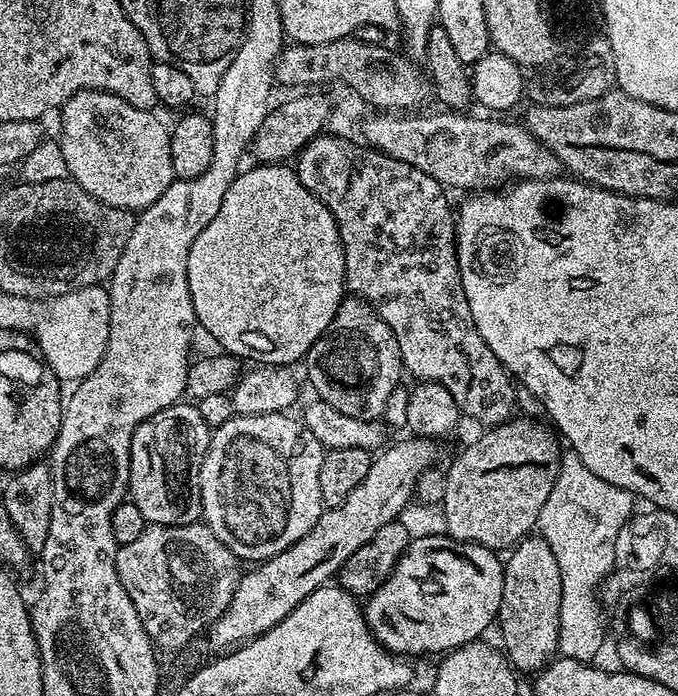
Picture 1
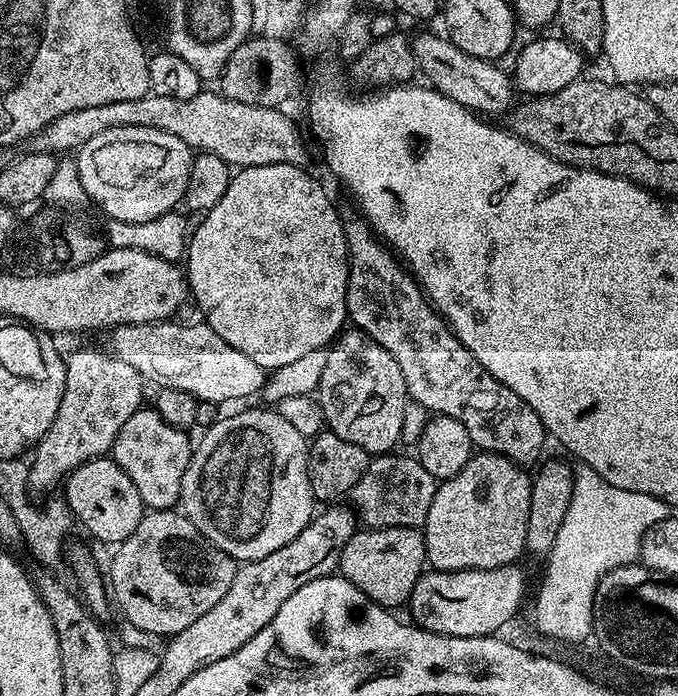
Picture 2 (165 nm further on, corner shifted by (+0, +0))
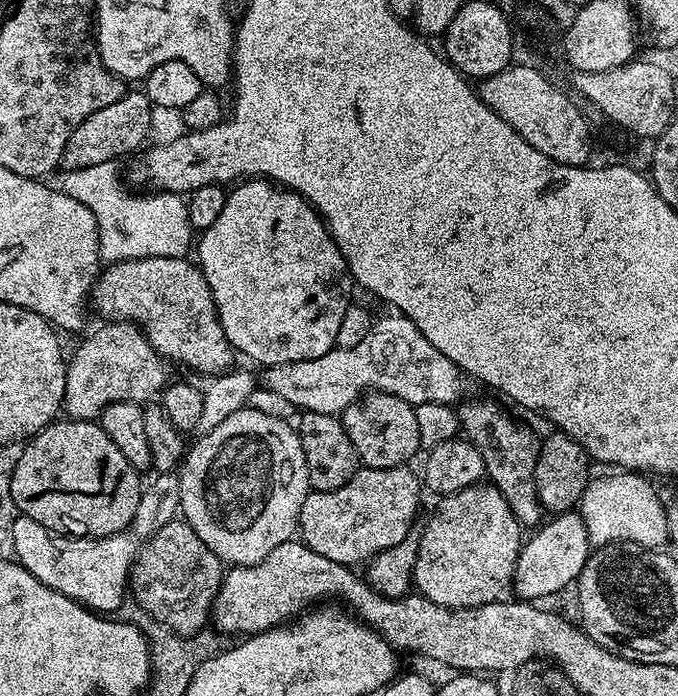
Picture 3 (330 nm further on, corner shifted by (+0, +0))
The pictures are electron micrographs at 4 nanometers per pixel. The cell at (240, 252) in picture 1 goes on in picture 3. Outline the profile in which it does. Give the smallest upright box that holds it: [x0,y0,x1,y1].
[198,178,354,366]

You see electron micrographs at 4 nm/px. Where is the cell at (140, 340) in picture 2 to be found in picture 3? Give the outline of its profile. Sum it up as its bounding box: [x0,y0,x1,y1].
[263,314,465,416]

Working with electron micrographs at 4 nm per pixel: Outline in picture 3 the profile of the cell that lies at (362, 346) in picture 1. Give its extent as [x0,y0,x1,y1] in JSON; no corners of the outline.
[342,391,421,468]

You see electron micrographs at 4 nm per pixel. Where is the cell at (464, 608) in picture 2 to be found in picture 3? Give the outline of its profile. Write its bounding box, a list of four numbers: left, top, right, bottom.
[512,511,590,602]

